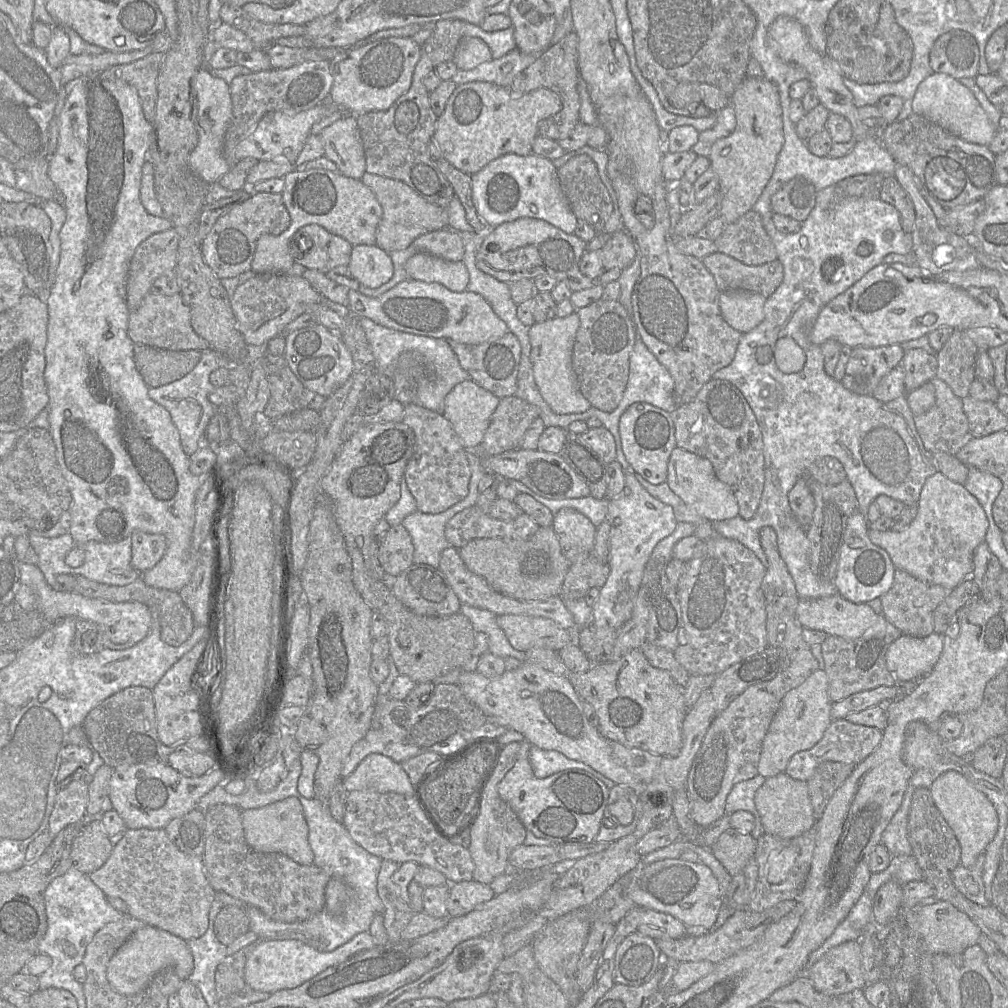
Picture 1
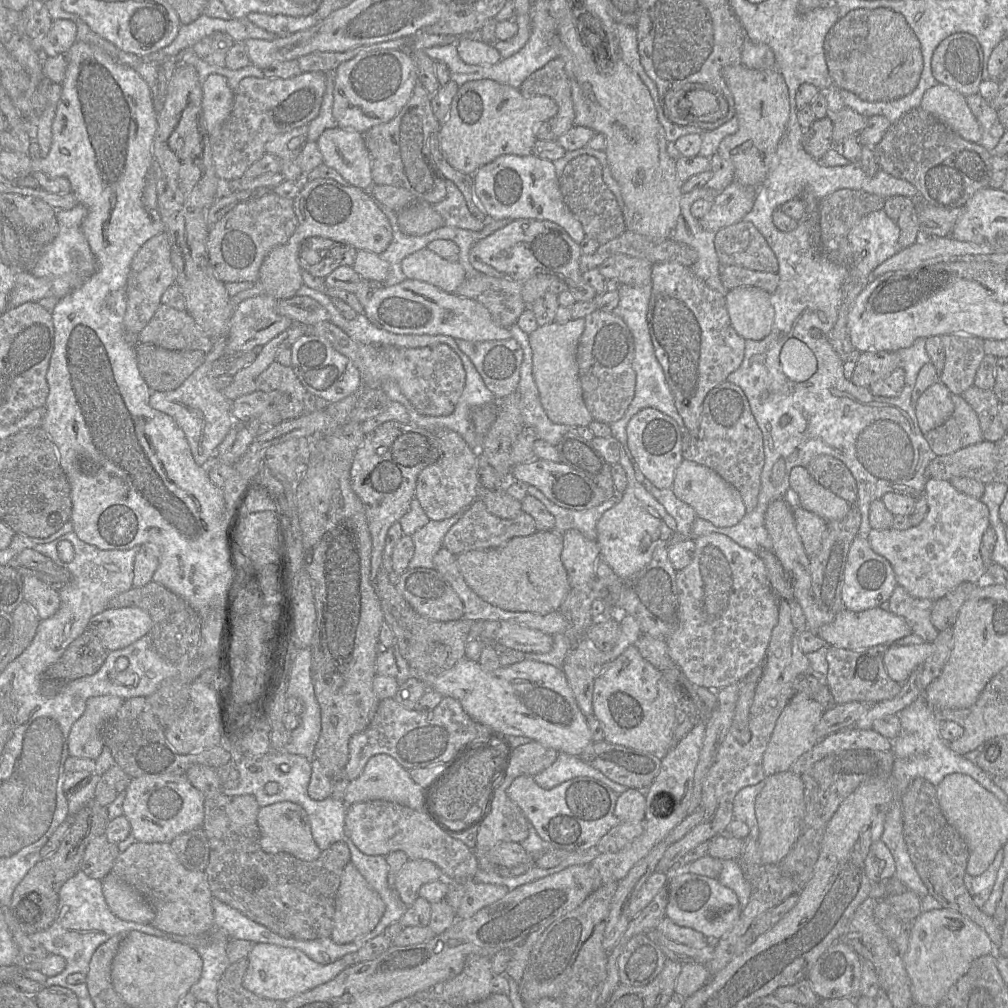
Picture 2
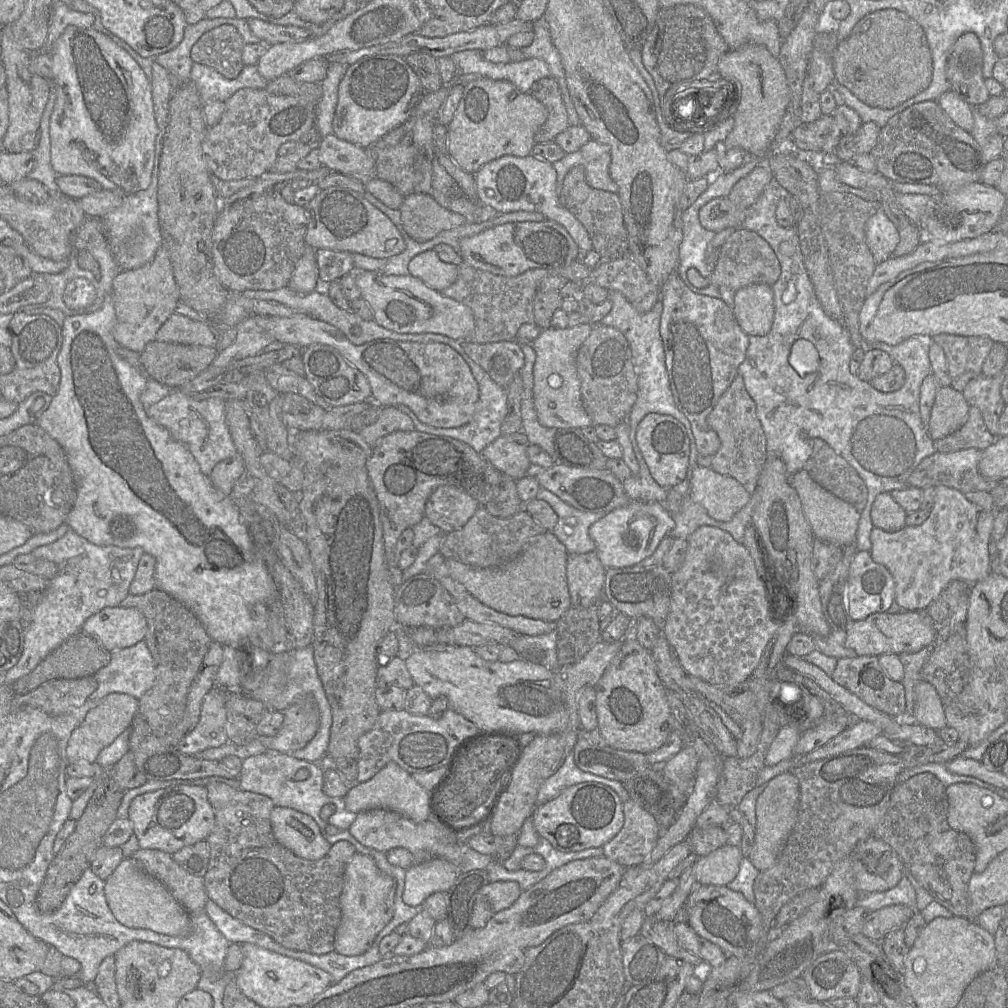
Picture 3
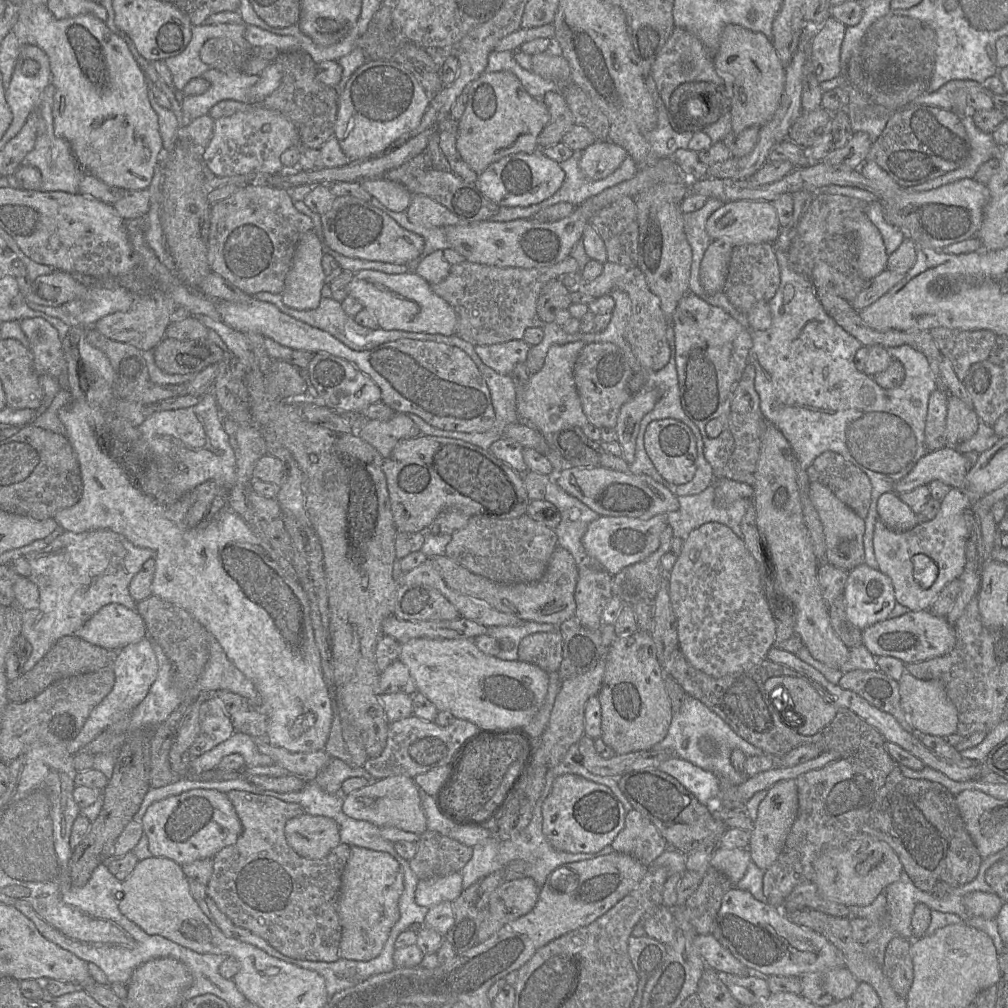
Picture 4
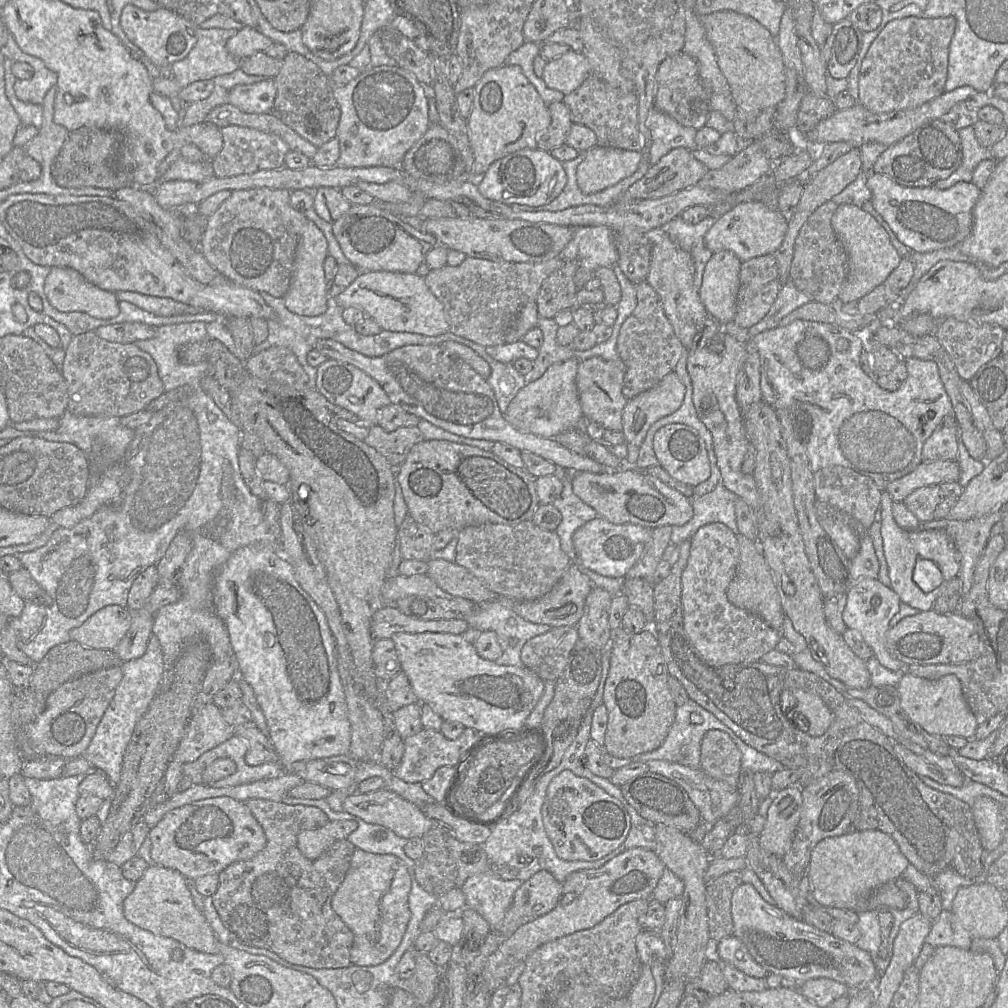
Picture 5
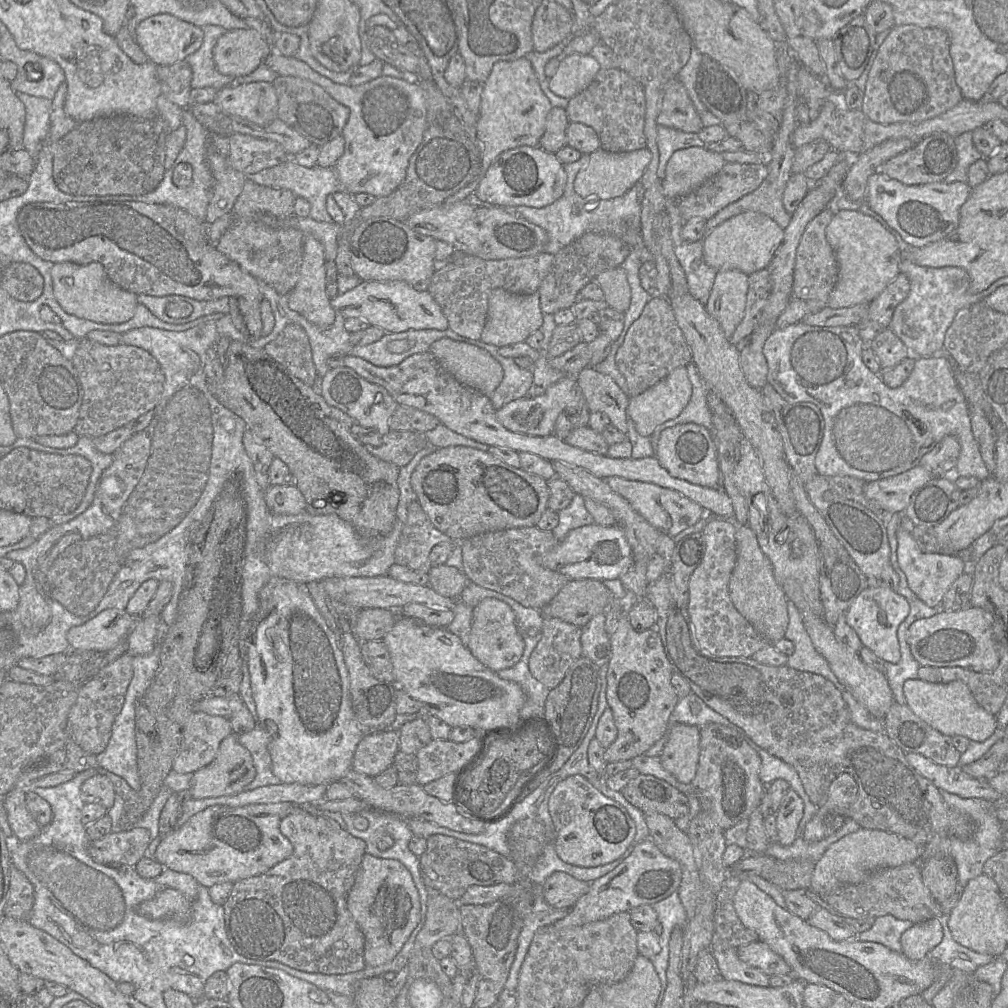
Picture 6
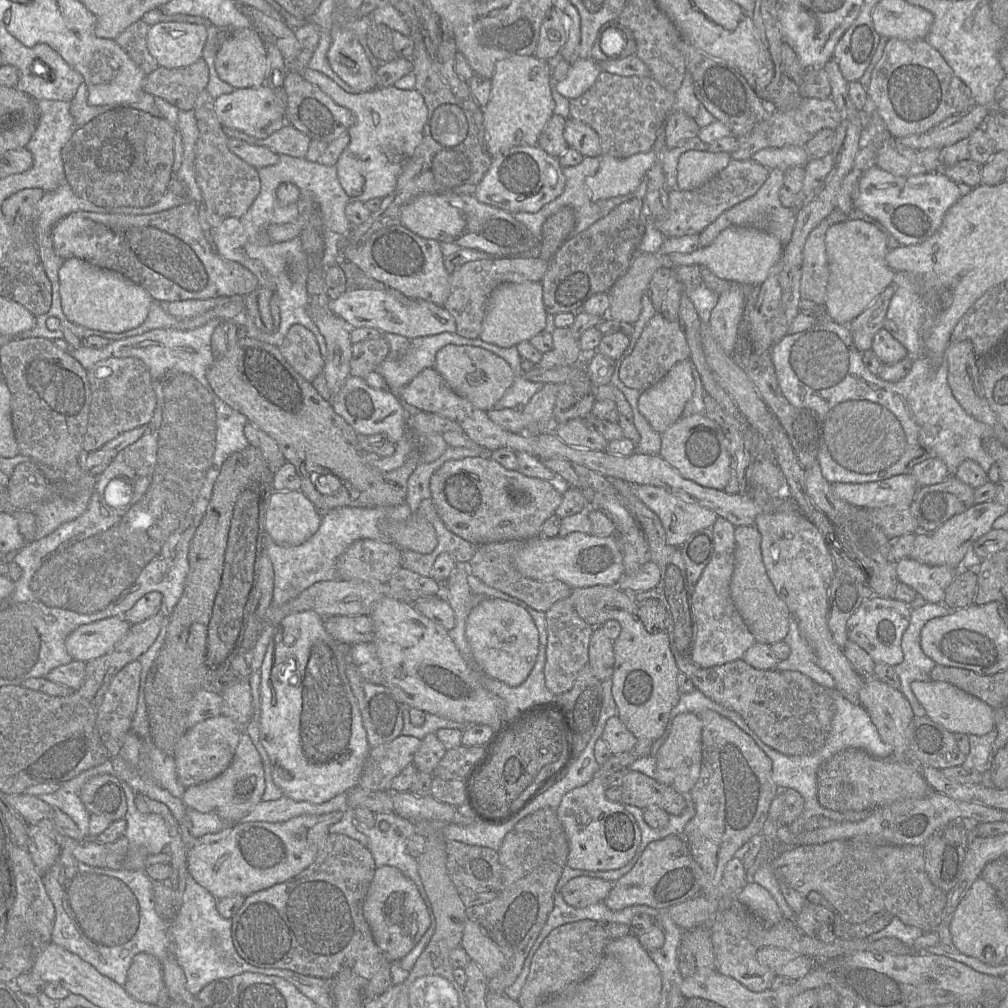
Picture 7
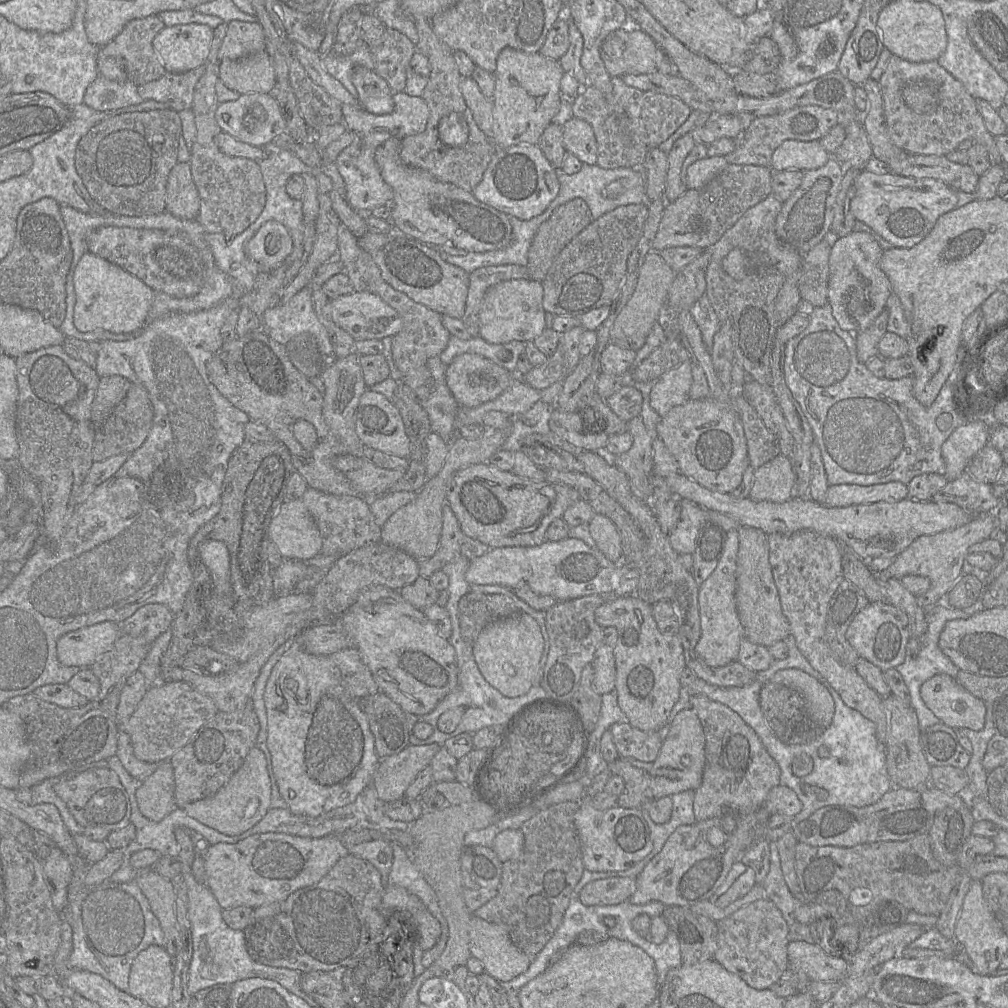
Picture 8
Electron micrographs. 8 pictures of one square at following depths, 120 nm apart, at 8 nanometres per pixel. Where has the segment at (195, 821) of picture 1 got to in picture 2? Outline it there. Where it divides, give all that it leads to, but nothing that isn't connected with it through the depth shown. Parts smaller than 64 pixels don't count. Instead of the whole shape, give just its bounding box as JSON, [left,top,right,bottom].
[170,827,209,871]

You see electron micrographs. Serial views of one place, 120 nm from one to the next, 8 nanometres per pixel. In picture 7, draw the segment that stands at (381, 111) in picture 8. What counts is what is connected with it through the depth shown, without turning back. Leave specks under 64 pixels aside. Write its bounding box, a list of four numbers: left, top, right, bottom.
[327,23,376,93]

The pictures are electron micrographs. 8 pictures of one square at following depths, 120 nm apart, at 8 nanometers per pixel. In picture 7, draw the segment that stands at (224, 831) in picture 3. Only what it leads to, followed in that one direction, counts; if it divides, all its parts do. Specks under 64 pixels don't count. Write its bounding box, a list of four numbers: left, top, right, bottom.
[231,833,393,1001]

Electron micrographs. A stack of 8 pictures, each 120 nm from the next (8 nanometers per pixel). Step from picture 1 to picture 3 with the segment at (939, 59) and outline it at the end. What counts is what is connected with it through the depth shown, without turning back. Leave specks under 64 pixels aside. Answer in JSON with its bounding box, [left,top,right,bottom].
[946,32,991,106]

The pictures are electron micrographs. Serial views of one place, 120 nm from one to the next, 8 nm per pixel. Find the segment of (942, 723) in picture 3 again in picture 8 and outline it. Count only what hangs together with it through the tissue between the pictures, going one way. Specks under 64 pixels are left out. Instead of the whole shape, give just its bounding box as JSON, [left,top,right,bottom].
[920,674,986,729]

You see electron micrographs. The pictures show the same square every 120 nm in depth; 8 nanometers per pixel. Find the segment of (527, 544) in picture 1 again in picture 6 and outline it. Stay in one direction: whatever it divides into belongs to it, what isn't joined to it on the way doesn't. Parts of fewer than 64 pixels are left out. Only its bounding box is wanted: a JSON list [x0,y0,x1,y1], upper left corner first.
[428,564,620,628]

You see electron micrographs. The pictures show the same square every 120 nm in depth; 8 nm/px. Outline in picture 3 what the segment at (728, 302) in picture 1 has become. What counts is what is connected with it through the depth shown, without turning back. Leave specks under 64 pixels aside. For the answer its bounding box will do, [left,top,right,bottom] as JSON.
[733,284,774,336]

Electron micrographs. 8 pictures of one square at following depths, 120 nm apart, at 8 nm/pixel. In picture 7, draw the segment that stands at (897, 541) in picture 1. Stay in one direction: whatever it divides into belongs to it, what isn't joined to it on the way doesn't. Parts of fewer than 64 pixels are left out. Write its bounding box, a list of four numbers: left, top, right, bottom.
[896,557,958,603]

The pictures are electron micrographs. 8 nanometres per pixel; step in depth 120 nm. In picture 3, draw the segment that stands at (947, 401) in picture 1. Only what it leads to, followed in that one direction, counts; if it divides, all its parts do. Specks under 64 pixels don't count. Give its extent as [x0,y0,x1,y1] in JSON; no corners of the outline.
[934,406,996,452]

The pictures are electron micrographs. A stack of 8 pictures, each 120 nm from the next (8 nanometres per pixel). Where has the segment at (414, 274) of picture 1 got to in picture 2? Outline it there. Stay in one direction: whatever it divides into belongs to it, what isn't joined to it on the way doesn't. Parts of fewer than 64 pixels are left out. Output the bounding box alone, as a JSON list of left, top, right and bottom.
[401,248,466,293]

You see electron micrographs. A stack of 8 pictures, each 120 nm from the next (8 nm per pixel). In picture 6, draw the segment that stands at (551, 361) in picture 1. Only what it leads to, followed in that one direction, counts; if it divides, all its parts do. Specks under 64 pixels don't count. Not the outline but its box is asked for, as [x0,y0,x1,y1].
[496,375,582,436]

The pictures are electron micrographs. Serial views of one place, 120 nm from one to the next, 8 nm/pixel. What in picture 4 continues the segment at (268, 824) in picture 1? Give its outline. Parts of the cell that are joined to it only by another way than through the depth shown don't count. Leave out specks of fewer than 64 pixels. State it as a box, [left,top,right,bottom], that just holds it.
[285,814,340,859]

